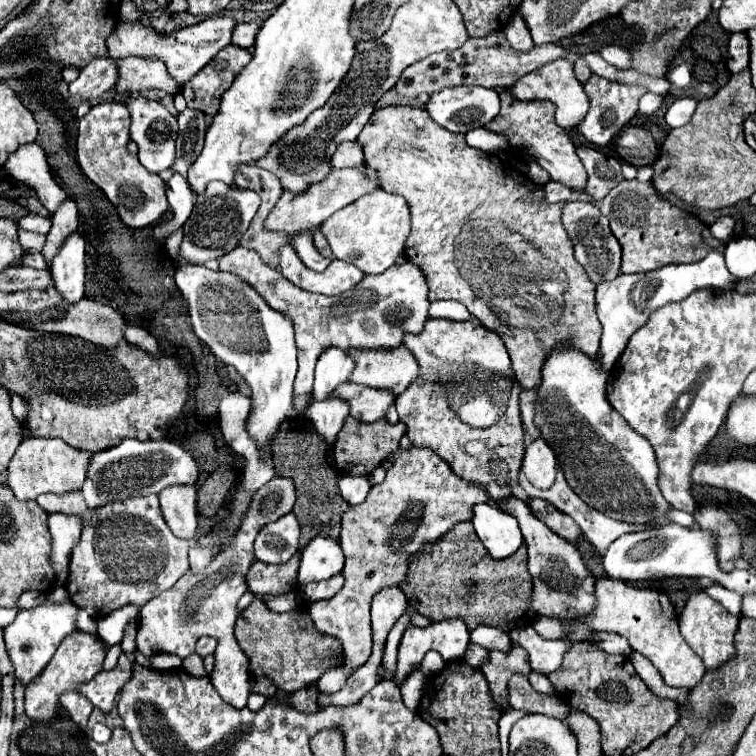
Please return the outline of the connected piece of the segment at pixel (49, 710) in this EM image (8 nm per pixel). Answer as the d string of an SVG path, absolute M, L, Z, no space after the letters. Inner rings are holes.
M81 631L69 633L61 641L57 653L53 655L53 659L45 667L45 671L35 681L31 681L27 685L27 689L25 689L25 713L41 725L51 723L55 719L59 695L65 691L75 691L77 685L83 681L91 681L103 669L103 659L105 659L105 647L103 647L101 639L97 639L95 635L89 635L89 633L81 633Z

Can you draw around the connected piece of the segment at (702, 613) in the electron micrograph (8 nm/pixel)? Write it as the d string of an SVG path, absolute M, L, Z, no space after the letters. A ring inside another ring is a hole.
M705 591L693 593L679 617L679 627L681 627L681 635L683 639L689 643L689 647L703 659L707 669L719 667L725 661L729 661L733 657L735 645L733 645L733 635L737 631L739 619L729 615L721 603L717 603L715 599L711 599Z

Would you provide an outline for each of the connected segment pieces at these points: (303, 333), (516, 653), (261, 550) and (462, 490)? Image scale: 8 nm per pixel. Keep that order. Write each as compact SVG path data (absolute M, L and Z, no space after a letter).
M235 247L233 251L229 251L227 255L223 255L219 259L219 269L221 271L229 271L239 275L241 279L245 279L247 283L251 283L269 303L269 307L285 313L295 327L295 339L297 339L297 349L299 349L299 371L293 383L293 409L299 415L305 415L305 409L311 405L311 395L313 395L313 369L317 363L317 357L331 345L339 347L339 349L391 349L391 347L399 347L401 345L401 337L405 333L421 333L423 325L429 317L429 285L425 279L425 273L413 265L413 263L403 263L403 265L393 265L389 267L389 271L383 271L381 275L365 275L353 289L337 295L337 297L327 297L321 293L309 293L303 291L301 287L289 283L277 269L269 267L267 263L261 263L261 257L257 255L257 251L249 251L245 247Z
M513 645L513 649L509 653L503 651L491 651L489 653L489 661L481 667L483 675L489 681L489 689L493 699L503 707L503 711L509 707L507 705L507 681L513 673L521 673L521 675L529 675L531 667L529 667L529 655L523 647Z
M293 513L265 525L255 539L255 555L263 563L287 563L297 553L299 521Z
M397 449L393 455L389 455L391 467L387 469L387 477L383 483L373 485L367 499L361 505L351 507L347 513L343 513L343 521L341 521L341 547L345 553L345 569L343 569L343 577L345 577L345 585L343 589L325 601L313 601L309 603L309 617L315 625L315 629L319 633L331 635L335 639L341 641L345 657L347 657L347 665L343 669L337 669L335 673L323 673L317 681L319 691L321 693L337 693L345 681L351 669L357 669L359 665L363 665L367 661L367 653L371 651L371 621L369 621L369 607L371 607L371 599L377 591L381 591L383 587L389 585L399 585L405 577L407 577L407 559L421 551L425 543L433 543L439 537L443 537L453 525L461 523L461 521L471 521L473 519L473 505L477 503L491 503L493 499L489 497L489 493L485 491L485 487L473 483L473 481L465 481L461 477L457 477L453 473L453 469L447 465L447 461L443 461L433 449Z

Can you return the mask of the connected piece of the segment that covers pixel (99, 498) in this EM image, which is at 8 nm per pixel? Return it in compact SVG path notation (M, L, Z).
M125 439L121 445L93 455L81 493L85 505L89 509L95 509L109 501L125 501L137 495L159 493L171 485L195 485L197 479L199 479L197 459L181 445L167 439L161 441Z

